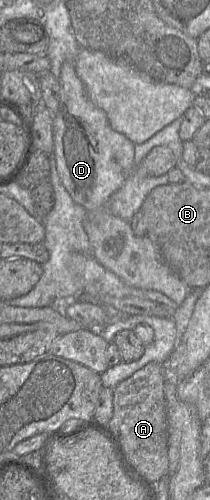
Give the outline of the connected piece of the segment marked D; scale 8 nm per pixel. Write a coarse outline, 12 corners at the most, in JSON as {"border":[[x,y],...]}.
{"border":[[63,63],[53,153],[87,212],[91,254],[181,305],[191,289],[147,235],[105,207],[135,144]]}

